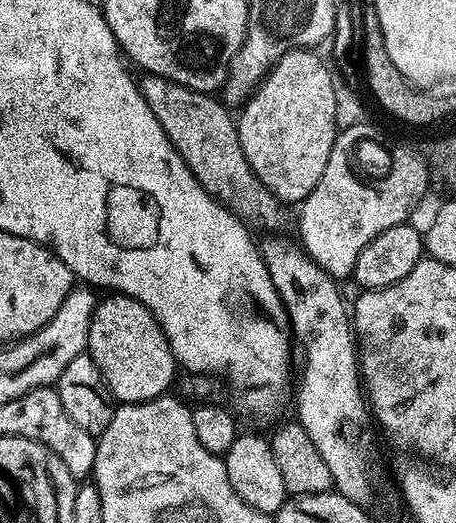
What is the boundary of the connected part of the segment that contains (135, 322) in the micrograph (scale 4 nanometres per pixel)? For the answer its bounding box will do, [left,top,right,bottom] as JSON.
[86,294,176,404]

